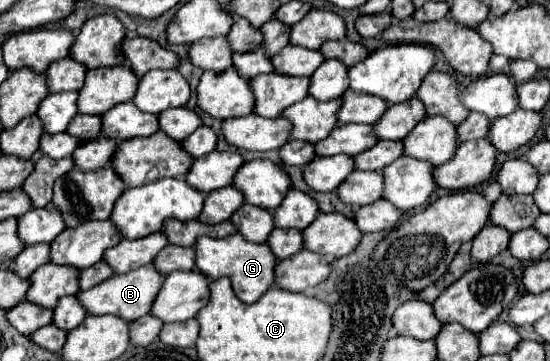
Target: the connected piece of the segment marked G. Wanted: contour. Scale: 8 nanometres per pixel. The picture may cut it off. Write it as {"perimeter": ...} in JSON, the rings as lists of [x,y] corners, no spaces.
{"perimeter":[[[232,234],[232,236],[220,238],[220,240],[210,238],[210,236],[202,236],[196,242],[196,266],[198,266],[198,270],[212,280],[228,276],[232,280],[232,288],[234,288],[236,296],[246,304],[256,302],[274,284],[276,264],[278,264],[278,258],[274,256],[274,252],[270,250],[268,244],[248,242],[240,234]]]}

